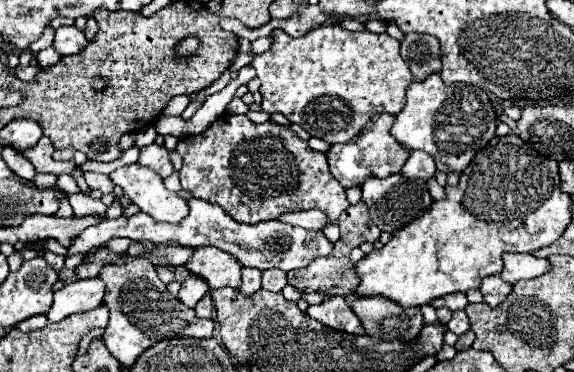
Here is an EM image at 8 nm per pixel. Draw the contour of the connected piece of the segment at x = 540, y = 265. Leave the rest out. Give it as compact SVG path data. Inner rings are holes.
M505 254L503 258L505 268L501 272L501 278L505 282L519 282L523 278L537 278L545 272L549 272L551 264L545 258L535 258L533 254Z

